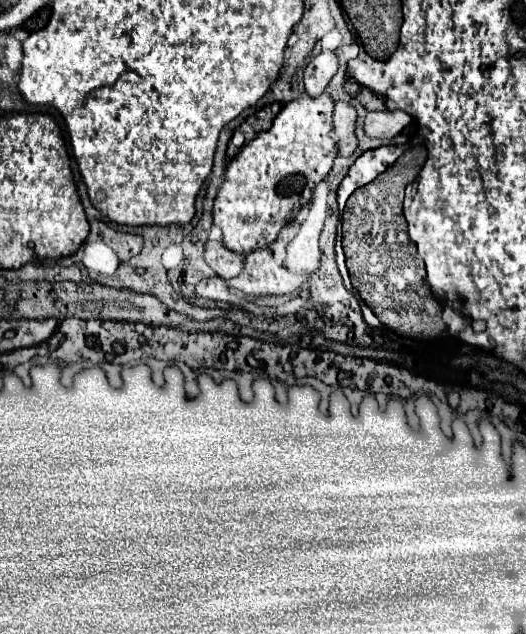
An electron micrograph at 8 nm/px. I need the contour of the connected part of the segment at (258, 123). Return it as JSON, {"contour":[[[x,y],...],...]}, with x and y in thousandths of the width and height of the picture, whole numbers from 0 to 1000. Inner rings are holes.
{"contour":[[[511,164],[508,170],[500,170],[496,177],[489,177],[489,180],[481,180],[481,183],[473,183],[458,199],[454,199],[454,205],[462,208],[462,215],[466,215],[466,224],[473,224],[477,221],[477,215],[485,215],[489,208],[496,208],[496,205],[508,205],[511,199],[515,199],[515,189],[523,186],[523,180],[530,177],[530,164]]]}

